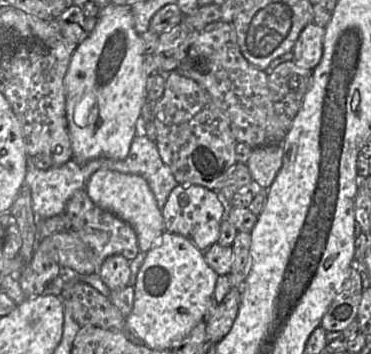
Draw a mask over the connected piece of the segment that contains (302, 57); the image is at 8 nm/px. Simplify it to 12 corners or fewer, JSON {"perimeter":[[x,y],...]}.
{"perimeter":[[314,22],[301,31],[293,61],[313,70],[321,61],[325,27]]}

